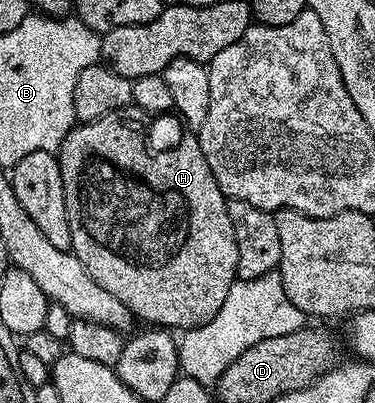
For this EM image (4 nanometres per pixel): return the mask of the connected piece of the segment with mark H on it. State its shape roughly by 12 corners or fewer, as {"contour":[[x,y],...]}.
{"contour":[[173,113],[56,157],[88,276],[195,330],[238,278],[228,199]]}

